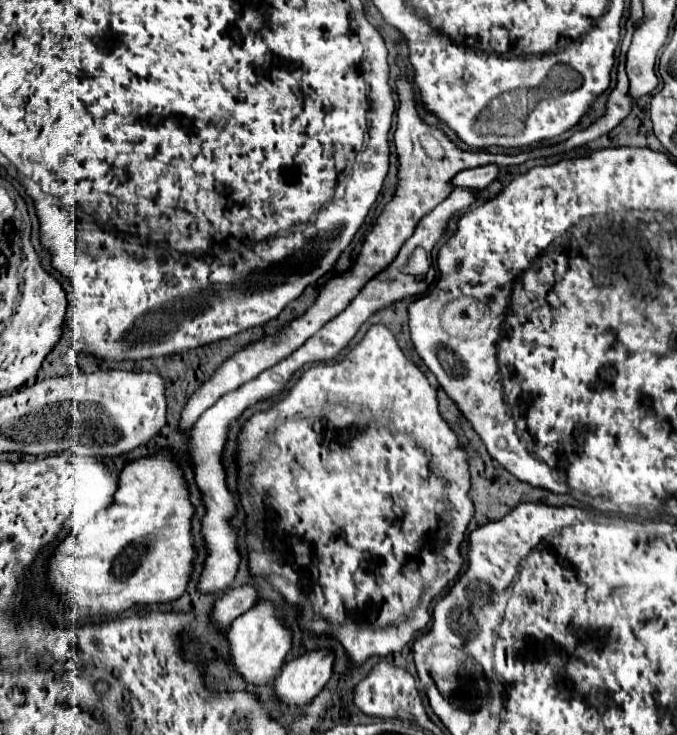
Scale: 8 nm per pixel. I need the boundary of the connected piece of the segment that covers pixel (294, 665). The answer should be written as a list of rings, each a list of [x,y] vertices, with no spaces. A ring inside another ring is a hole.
[[[313,650],[287,662],[275,680],[275,692],[287,706],[307,704],[319,694],[333,674],[335,658],[325,650]]]

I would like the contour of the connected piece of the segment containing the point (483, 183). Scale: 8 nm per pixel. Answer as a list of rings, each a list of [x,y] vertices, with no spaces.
[[[485,164],[485,166],[477,166],[473,170],[463,170],[453,178],[455,186],[463,186],[463,188],[473,188],[473,190],[483,190],[487,188],[499,174],[499,166],[495,164]]]

